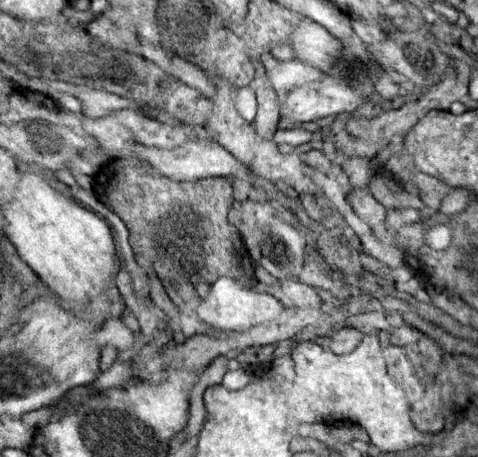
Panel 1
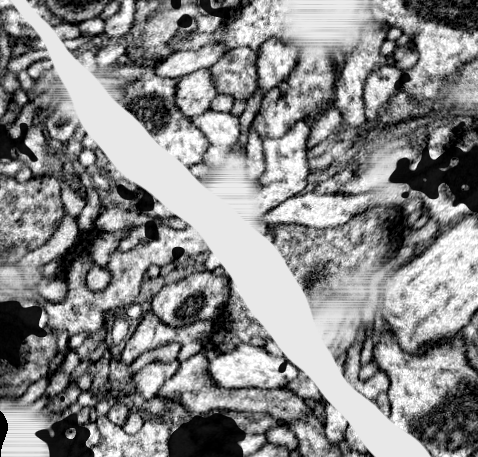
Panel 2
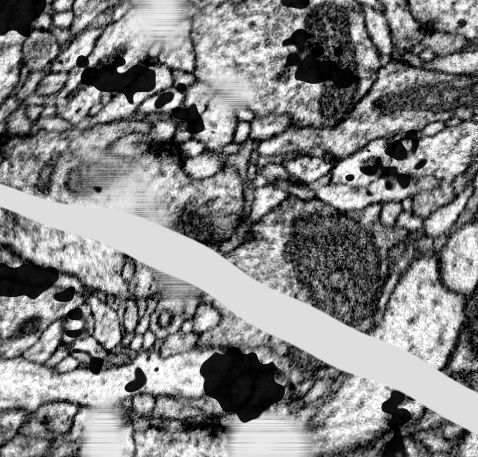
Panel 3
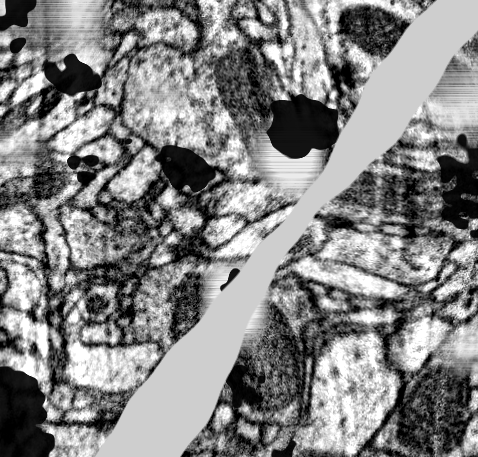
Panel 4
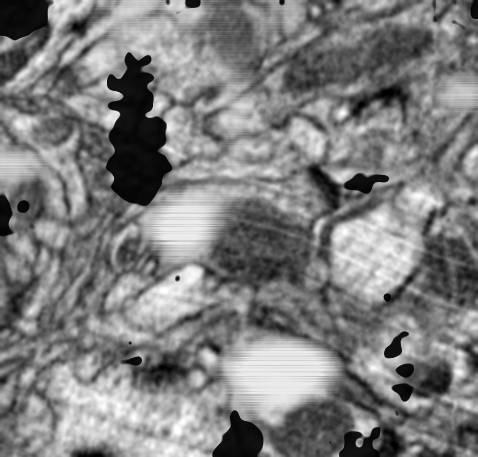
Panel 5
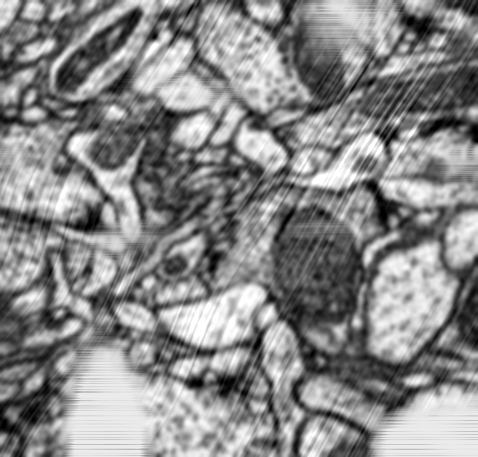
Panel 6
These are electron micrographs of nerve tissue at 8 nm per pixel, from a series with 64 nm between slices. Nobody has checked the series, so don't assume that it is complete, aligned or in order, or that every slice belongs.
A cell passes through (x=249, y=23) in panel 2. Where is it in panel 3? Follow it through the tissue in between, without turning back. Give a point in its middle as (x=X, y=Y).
(x=380, y=32)

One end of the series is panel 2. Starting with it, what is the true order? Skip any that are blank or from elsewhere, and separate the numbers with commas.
2, 1, 5, 6, 4, 3

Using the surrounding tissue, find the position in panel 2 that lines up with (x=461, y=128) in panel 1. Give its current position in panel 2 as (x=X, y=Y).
(x=14, y=196)

